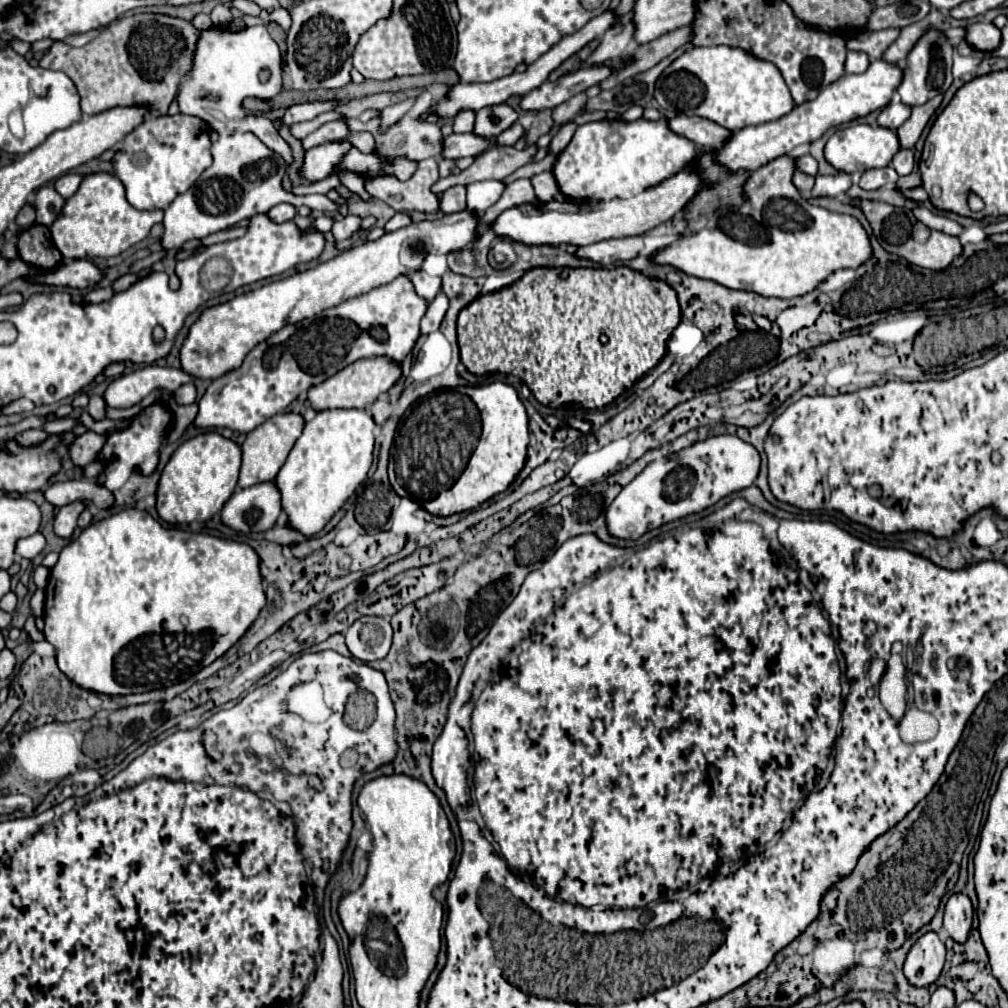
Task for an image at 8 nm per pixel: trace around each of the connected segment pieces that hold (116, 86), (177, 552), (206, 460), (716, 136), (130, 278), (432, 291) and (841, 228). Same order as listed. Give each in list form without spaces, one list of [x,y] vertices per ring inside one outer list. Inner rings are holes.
[[[133,14],[111,22],[103,32],[81,48],[55,42],[41,58],[39,66],[65,72],[77,86],[83,114],[99,114],[117,106],[147,108],[151,116],[167,114],[177,82],[185,78],[193,54],[189,46],[197,42],[199,30],[179,18],[163,14]]]
[[[137,508],[121,510],[117,514],[111,514],[105,520],[99,520],[99,522],[93,522],[91,526],[87,526],[75,540],[71,540],[63,548],[63,552],[59,554],[59,562],[51,568],[49,580],[55,580],[55,586],[51,588],[47,584],[47,590],[45,590],[43,634],[55,646],[59,670],[77,686],[91,690],[91,692],[107,694],[107,696],[125,696],[125,694],[149,692],[149,690],[157,690],[157,688],[169,688],[169,686],[175,686],[175,684],[195,676],[201,668],[205,668],[211,662],[215,662],[217,658],[221,658],[245,634],[245,630],[255,622],[259,610],[265,604],[265,592],[263,592],[263,584],[261,584],[263,580],[259,574],[259,556],[255,554],[255,550],[251,546],[231,542],[231,540],[221,540],[221,538],[209,536],[209,534],[193,534],[193,532],[183,532],[183,530],[175,530],[175,528],[163,528],[155,518],[151,518],[151,514],[147,514],[145,510],[137,510]],[[147,634],[157,634],[157,636],[183,634],[185,638],[141,638]]]
[[[203,432],[185,440],[183,444],[179,444],[161,472],[157,488],[157,514],[169,524],[191,524],[209,520],[235,492],[239,466],[239,446],[217,432]]]
[[[679,114],[671,118],[669,124],[671,124],[673,132],[693,140],[697,146],[703,146],[703,148],[719,148],[733,136],[731,130],[727,130],[707,118],[701,118],[701,116]]]
[[[128,273],[114,281],[112,288],[115,293],[119,291],[122,292],[123,290],[127,290],[127,288],[131,287],[138,279],[137,274]]]
[[[417,270],[417,272],[411,274],[411,282],[415,284],[417,294],[421,298],[425,298],[427,302],[431,302],[437,296],[437,292],[441,292],[441,278],[429,276],[429,274],[421,272],[421,270]]]
[[[779,156],[757,168],[745,184],[745,202],[741,206],[715,212],[701,232],[679,236],[671,246],[659,250],[653,260],[657,264],[669,264],[689,276],[713,280],[725,288],[749,290],[775,298],[803,296],[815,290],[835,270],[859,268],[865,264],[873,256],[873,248],[861,222],[849,214],[835,214],[803,200],[793,186],[793,172],[795,160],[791,156]]]

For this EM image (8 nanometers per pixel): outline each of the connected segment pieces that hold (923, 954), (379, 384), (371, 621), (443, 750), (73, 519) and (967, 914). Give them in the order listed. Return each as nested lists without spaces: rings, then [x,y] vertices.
[[[935,932],[923,934],[907,954],[903,974],[915,988],[933,984],[945,964],[945,944]]]
[[[363,358],[361,362],[353,362],[345,370],[339,370],[333,378],[309,388],[307,402],[315,410],[329,410],[329,408],[367,408],[373,404],[381,394],[385,394],[401,376],[401,366],[389,362],[389,358]]]
[[[361,616],[351,624],[345,644],[353,658],[361,662],[371,662],[385,658],[391,648],[393,628],[385,618],[379,616]]]
[[[445,728],[437,742],[433,744],[433,778],[437,786],[447,794],[450,807],[467,806],[469,804],[469,742],[461,728]]]
[[[73,502],[73,504],[59,508],[55,516],[55,534],[61,538],[71,538],[75,524],[77,524],[77,516],[83,512],[83,508],[85,506],[81,502]]]
[[[953,894],[945,906],[943,928],[947,930],[949,938],[959,944],[965,944],[973,924],[973,906],[965,894]]]

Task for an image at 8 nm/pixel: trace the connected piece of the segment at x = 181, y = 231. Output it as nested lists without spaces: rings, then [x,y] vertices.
[[[233,134],[227,138],[219,138],[211,146],[213,164],[199,176],[199,180],[183,194],[179,194],[171,206],[165,210],[165,234],[161,238],[163,248],[181,248],[183,242],[193,238],[205,238],[213,232],[231,228],[245,218],[267,212],[281,202],[289,202],[295,208],[309,206],[319,212],[337,212],[341,204],[331,202],[323,194],[307,194],[293,196],[281,188],[281,180],[285,176],[287,162],[273,154],[257,136],[253,134]]]

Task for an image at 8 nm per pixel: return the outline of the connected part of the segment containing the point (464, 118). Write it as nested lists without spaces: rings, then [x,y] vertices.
[[[461,110],[453,119],[453,132],[473,132],[473,124],[475,124],[475,112],[473,110]]]

